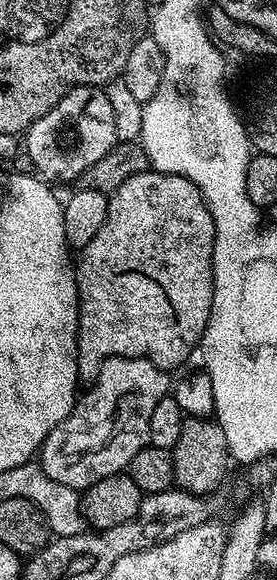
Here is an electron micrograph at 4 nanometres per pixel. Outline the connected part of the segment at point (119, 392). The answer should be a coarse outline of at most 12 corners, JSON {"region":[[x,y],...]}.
{"region":[[110,357],[50,432],[40,467],[85,491],[129,470],[171,392],[165,368]]}

